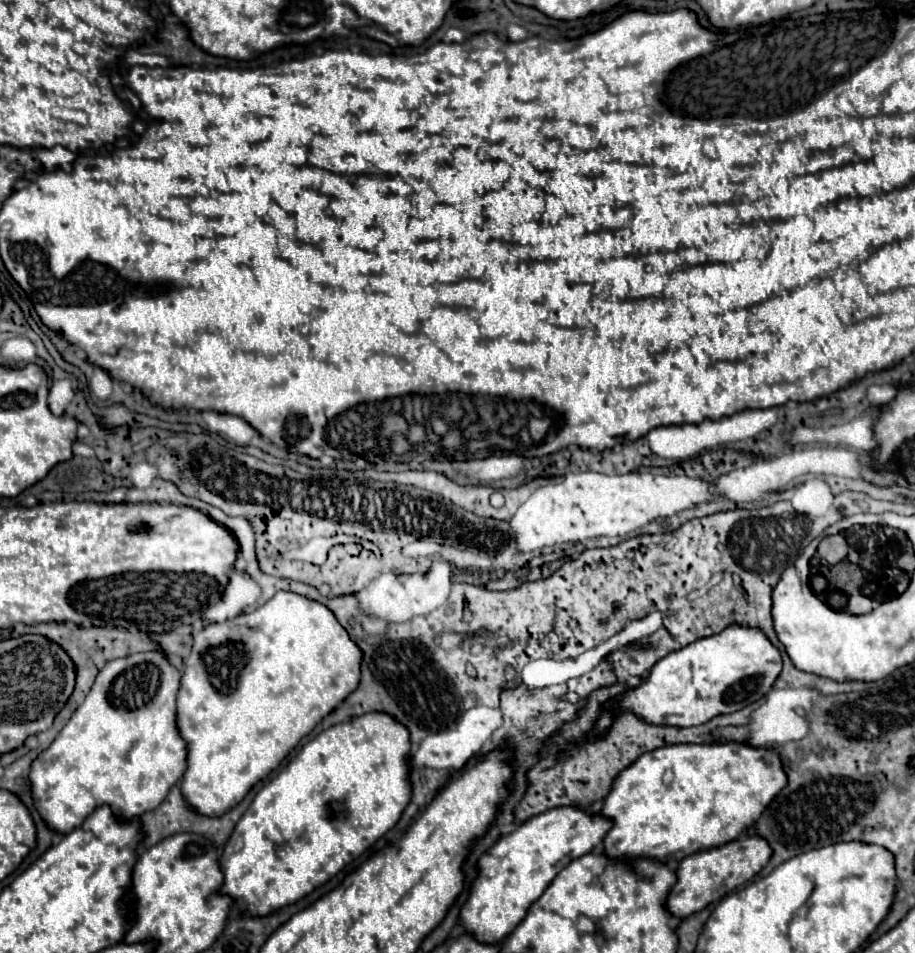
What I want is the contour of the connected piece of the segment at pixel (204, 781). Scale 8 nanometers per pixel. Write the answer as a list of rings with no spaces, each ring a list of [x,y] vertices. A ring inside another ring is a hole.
[[[280,591],[268,603],[258,607],[254,613],[244,613],[242,617],[236,617],[232,621],[204,627],[200,633],[194,635],[194,647],[184,663],[184,675],[180,679],[180,697],[176,699],[176,727],[180,737],[186,741],[186,771],[180,783],[184,801],[198,815],[208,815],[208,817],[224,815],[230,809],[234,809],[252,789],[252,785],[256,785],[262,777],[266,777],[272,769],[276,769],[280,761],[300,743],[300,739],[306,737],[340,701],[344,701],[356,689],[356,683],[360,683],[360,649],[356,647],[356,643],[352,643],[352,639],[348,639],[344,627],[336,623],[332,611],[328,611],[322,603],[304,599],[302,595]]]

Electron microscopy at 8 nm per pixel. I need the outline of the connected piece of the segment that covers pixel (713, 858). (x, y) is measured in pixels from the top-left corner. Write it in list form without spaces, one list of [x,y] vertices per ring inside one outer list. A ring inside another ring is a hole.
[[[742,835],[736,841],[730,841],[722,847],[694,853],[678,863],[676,883],[672,885],[664,907],[672,917],[680,917],[680,919],[696,911],[702,911],[708,903],[722,899],[742,883],[750,881],[768,863],[770,855],[772,849],[768,847],[768,843],[764,843],[764,839],[756,839],[756,835]]]

